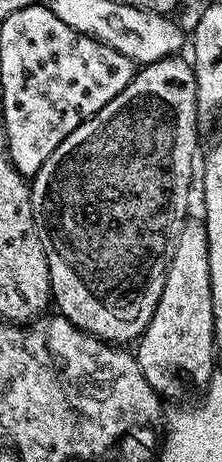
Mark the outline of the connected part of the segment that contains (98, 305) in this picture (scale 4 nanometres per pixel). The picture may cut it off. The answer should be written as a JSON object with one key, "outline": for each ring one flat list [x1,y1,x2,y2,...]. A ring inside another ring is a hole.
{"outline":[[182,55,167,56,163,60,158,60,152,64,142,65,136,71,135,76,97,114,93,114,73,134,69,134,45,158,45,166,37,170,37,174,30,181,31,201,33,202,33,218,35,219,35,229,41,238,41,246,45,250,45,258,49,266,49,278,51,279,51,295,53,304,58,315,63,316,73,326,77,326,99,340,106,340,108,344,116,346,127,346,138,341,143,331,149,326,153,318,153,310,157,310,157,302,161,298,161,290,165,290,165,278,167,277,167,267,171,265,175,243,180,234,183,233,183,225,189,219,187,213,187,203,191,200,191,175,196,175,197,164,195,168,195,151,199,148,199,133,201,127,198,122,197,112,197,78,194,76,192,61]]}

